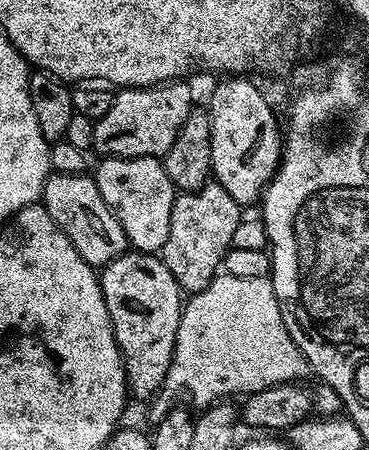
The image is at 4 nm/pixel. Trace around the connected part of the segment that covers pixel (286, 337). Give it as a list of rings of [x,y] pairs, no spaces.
[[[219,274],[216,275],[213,282],[209,282],[209,286],[205,286],[205,290],[194,293],[194,295],[184,303],[183,313],[181,314],[179,325],[177,326],[177,338],[175,339],[173,358],[171,359],[169,370],[167,371],[167,378],[163,382],[162,391],[164,393],[175,392],[180,388],[180,390],[191,399],[191,402],[189,402],[190,407],[199,410],[204,407],[203,396],[209,395],[210,392],[215,396],[235,396],[238,392],[243,392],[242,394],[260,392],[261,390],[272,388],[278,384],[289,384],[302,381],[304,379],[303,375],[308,375],[308,372],[309,365],[307,359],[301,354],[297,342],[293,342],[289,330],[285,330],[285,322],[281,318],[281,310],[279,309],[279,303],[275,297],[275,291],[273,290],[270,279],[268,279],[267,276],[262,276],[261,278],[233,278],[226,274]]]

